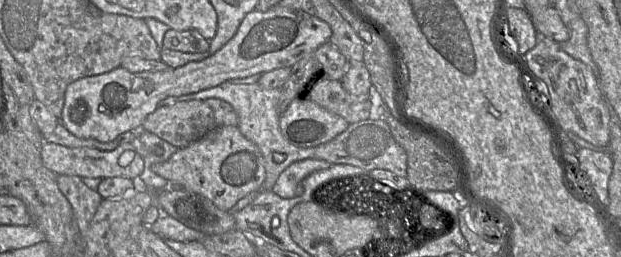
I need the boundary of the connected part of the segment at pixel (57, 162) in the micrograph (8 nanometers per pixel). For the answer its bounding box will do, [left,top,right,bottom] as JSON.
[41,143,144,181]

